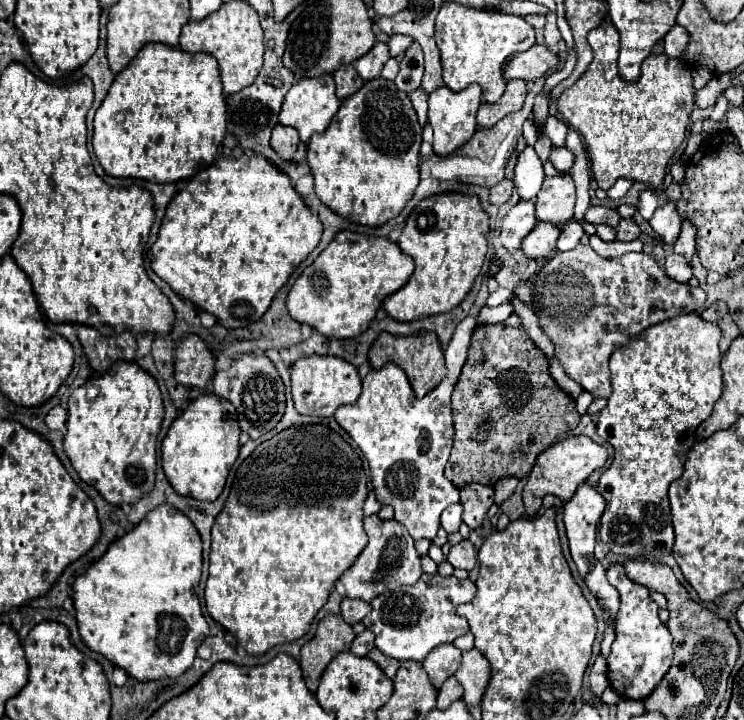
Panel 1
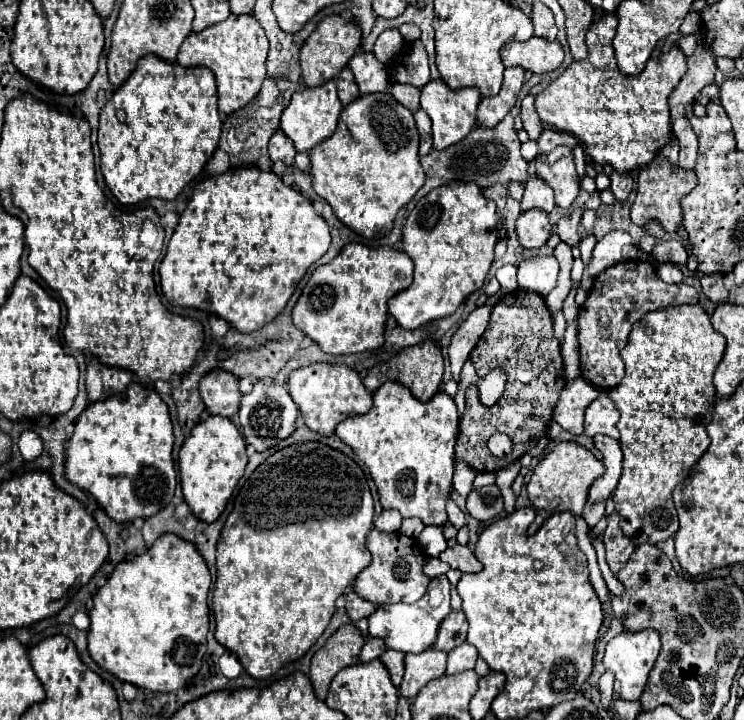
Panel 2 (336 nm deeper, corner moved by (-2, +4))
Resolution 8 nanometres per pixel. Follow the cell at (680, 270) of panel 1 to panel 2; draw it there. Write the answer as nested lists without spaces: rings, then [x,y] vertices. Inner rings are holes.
[[[676,238],[656,240],[656,244],[654,244],[654,248],[652,248],[652,256],[654,256],[658,262],[662,262],[662,264],[672,262],[672,264],[676,264],[676,266],[686,264],[686,258],[688,258],[684,244],[682,244],[680,240],[676,240]]]

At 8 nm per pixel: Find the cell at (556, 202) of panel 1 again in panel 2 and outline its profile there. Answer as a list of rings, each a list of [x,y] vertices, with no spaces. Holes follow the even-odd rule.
[[[558,146],[548,154],[538,154],[534,164],[536,176],[542,176],[552,186],[556,204],[560,208],[570,208],[580,190],[580,178],[574,168],[572,150]]]

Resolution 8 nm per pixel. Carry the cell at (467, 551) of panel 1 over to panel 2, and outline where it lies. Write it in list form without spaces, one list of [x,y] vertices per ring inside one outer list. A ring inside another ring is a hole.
[[[456,544],[454,548],[446,548],[440,554],[440,560],[460,572],[480,572],[482,570],[482,562],[474,556],[474,552],[468,546],[462,546],[462,544]]]

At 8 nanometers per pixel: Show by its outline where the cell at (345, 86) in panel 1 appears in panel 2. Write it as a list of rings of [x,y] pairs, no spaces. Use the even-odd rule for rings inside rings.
[[[348,66],[340,72],[340,76],[336,78],[336,84],[338,84],[338,98],[340,98],[342,106],[348,106],[352,100],[360,98],[358,86],[354,82],[354,74],[352,74],[352,70]]]

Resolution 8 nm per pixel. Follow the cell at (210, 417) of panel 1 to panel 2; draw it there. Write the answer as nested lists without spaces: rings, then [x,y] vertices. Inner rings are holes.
[[[208,416],[198,430],[192,430],[180,448],[180,482],[192,514],[204,522],[214,522],[224,512],[246,464],[246,442],[232,420]]]

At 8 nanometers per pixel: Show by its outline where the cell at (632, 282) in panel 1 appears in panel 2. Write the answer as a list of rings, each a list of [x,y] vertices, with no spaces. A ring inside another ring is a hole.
[[[634,260],[622,262],[606,268],[596,280],[594,286],[580,310],[578,316],[578,340],[580,340],[580,368],[582,376],[602,390],[612,390],[620,384],[624,376],[624,362],[620,350],[626,346],[632,324],[642,316],[654,310],[680,304],[696,304],[698,292],[686,284],[666,284],[658,278],[656,268],[650,262]]]

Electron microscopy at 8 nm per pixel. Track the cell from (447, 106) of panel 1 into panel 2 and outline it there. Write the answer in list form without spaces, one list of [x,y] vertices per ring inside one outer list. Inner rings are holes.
[[[430,80],[422,88],[420,108],[430,116],[432,120],[432,138],[434,138],[434,150],[444,150],[446,146],[460,142],[470,134],[470,130],[476,126],[476,106],[480,102],[478,88],[460,88],[450,90],[444,80]]]

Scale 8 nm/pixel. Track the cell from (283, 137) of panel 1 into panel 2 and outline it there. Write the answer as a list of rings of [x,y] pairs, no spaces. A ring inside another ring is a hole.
[[[276,130],[274,136],[270,138],[268,156],[270,156],[272,162],[284,162],[286,166],[294,166],[296,150],[294,150],[292,142],[286,138],[286,134],[282,130]]]

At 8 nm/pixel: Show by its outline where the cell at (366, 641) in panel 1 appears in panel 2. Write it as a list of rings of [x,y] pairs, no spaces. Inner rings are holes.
[[[368,638],[362,648],[362,662],[370,662],[374,658],[380,658],[386,652],[386,644],[380,638]]]

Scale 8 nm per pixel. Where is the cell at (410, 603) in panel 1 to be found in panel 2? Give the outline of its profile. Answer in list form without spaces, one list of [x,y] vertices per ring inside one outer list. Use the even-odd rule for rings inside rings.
[[[446,576],[430,580],[428,592],[414,604],[386,604],[376,608],[376,612],[368,618],[368,636],[382,638],[388,648],[408,652],[424,652],[436,640],[438,626],[442,618],[450,614],[450,582]]]

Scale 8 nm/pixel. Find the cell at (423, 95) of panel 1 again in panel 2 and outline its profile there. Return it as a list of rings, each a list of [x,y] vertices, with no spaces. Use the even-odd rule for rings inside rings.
[[[392,84],[390,86],[390,94],[408,110],[416,112],[420,108],[420,90],[414,86],[406,86],[406,84]]]

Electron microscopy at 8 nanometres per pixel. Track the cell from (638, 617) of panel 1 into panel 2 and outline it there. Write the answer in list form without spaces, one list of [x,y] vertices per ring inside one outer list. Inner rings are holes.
[[[656,630],[622,632],[608,642],[606,654],[604,654],[604,666],[606,666],[606,670],[612,670],[616,674],[614,690],[620,692],[622,700],[638,700],[642,696],[642,690],[644,690],[648,674],[658,658],[658,652],[660,652],[660,634]]]

